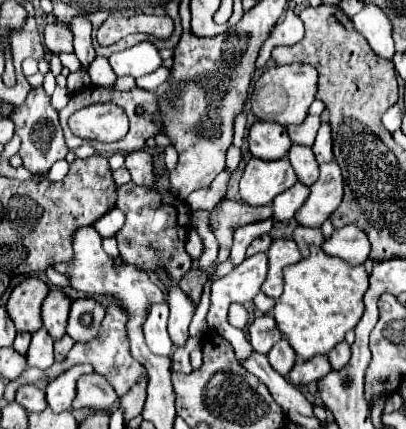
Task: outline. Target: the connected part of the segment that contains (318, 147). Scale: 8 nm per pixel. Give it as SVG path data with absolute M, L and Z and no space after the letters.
M321 124L317 132L317 140L313 144L313 154L319 164L333 160L333 142L331 142L331 128L329 124Z

